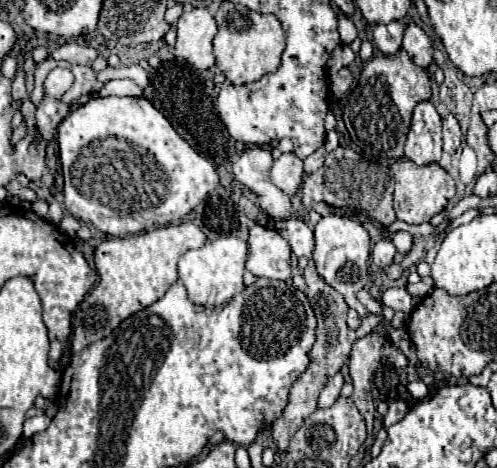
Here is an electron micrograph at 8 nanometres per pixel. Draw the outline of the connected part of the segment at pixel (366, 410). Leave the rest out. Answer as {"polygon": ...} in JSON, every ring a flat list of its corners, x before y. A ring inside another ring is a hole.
{"polygon":[[367,334,365,338,357,340,351,350,349,358,349,374,353,380,353,402,363,414,367,427,367,437,365,443,374,442,373,423,375,420,376,405,371,398,371,378,383,358,389,358,397,366,409,366,407,358,387,340,385,334]]}

